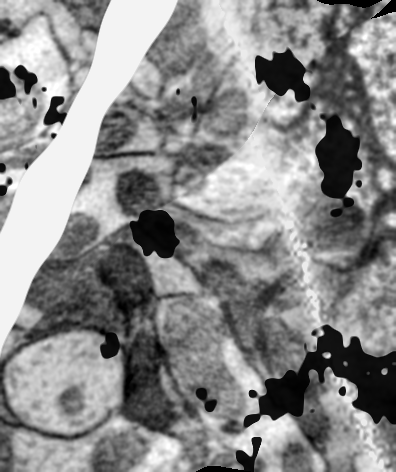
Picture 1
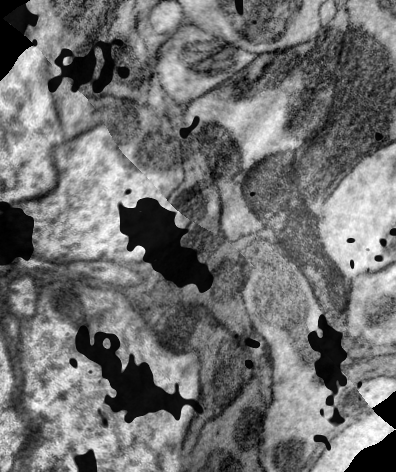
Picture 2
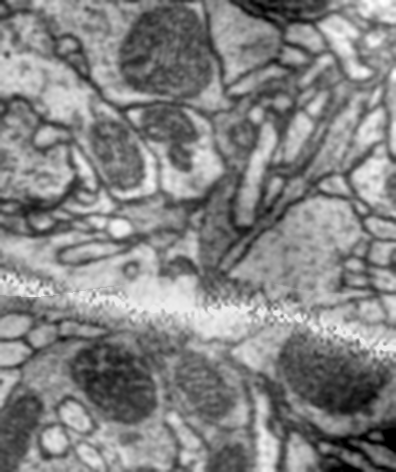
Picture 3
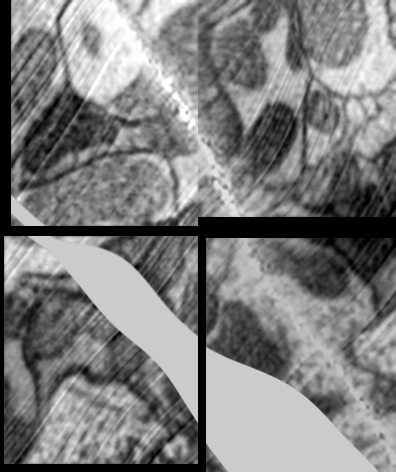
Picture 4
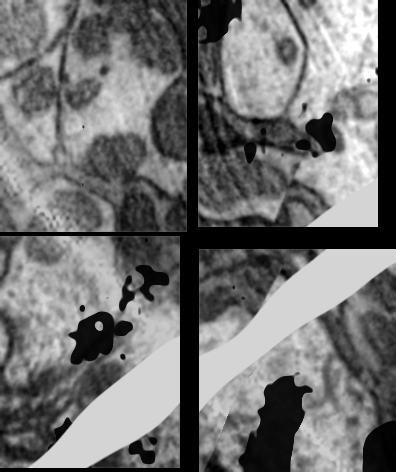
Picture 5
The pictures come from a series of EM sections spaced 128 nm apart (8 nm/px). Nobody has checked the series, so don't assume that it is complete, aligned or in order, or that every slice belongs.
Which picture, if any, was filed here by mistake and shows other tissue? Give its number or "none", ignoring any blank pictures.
3

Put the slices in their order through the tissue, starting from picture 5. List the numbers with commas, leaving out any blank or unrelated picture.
5, 2, 1, 4

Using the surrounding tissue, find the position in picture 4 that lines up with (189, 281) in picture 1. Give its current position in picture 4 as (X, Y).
(196, 187)

